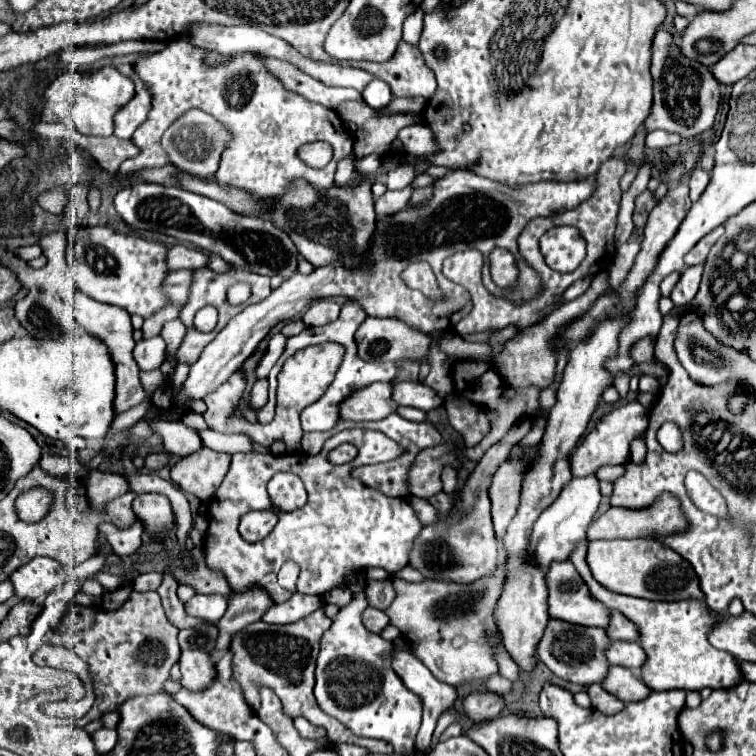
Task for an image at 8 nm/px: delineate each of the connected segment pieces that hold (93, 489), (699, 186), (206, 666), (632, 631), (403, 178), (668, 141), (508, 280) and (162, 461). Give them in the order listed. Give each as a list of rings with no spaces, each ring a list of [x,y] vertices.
[[[95,470],[87,480],[87,496],[95,512],[103,512],[103,508],[107,506],[107,500],[113,500],[115,496],[123,496],[123,492],[131,492],[129,482],[123,474]]]
[[[695,168],[691,178],[689,178],[689,186],[691,186],[691,200],[697,202],[699,196],[703,194],[703,190],[707,188],[707,182],[709,182],[709,174],[701,168]]]
[[[183,650],[179,656],[181,668],[181,686],[187,690],[205,690],[213,682],[213,660],[207,652],[199,650]]]
[[[611,612],[611,624],[607,626],[607,636],[611,640],[627,640],[627,642],[637,642],[639,632],[631,620],[627,620],[621,612]]]
[[[403,164],[403,168],[397,168],[393,172],[389,172],[387,176],[387,190],[403,190],[405,186],[409,186],[415,178],[415,170],[413,164]]]
[[[653,130],[653,132],[647,134],[645,142],[647,142],[647,148],[667,148],[667,146],[679,144],[681,136],[665,132],[665,130]]]
[[[495,248],[490,254],[492,280],[502,289],[512,288],[517,283],[517,264],[511,252]]]
[[[161,452],[161,454],[149,454],[147,460],[145,460],[145,468],[149,470],[161,470],[161,468],[167,468],[169,466],[169,454],[167,452]]]

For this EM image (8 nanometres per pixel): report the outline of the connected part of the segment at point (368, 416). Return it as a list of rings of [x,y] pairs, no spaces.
[[[375,382],[367,388],[353,392],[341,406],[343,420],[381,420],[397,410],[397,404],[391,400],[393,382]]]

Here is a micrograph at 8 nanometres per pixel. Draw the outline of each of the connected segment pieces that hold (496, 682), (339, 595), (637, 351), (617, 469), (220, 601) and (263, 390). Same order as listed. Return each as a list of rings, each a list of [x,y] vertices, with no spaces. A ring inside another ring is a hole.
[[[495,674],[495,676],[491,676],[491,678],[487,680],[485,688],[491,690],[491,692],[497,692],[497,694],[505,694],[505,692],[509,692],[509,690],[513,688],[513,682],[507,680],[507,678],[503,678],[501,674]]]
[[[341,586],[341,588],[333,588],[327,596],[323,596],[323,600],[325,600],[325,604],[337,604],[339,608],[343,608],[343,606],[347,606],[349,602],[351,602],[351,590],[347,588],[347,586]]]
[[[645,338],[645,340],[641,340],[639,344],[635,344],[635,346],[631,348],[631,356],[633,356],[633,360],[635,360],[637,364],[651,360],[651,358],[653,358],[653,338]]]
[[[605,466],[605,468],[599,468],[595,474],[599,476],[599,480],[615,482],[619,476],[623,476],[623,472],[625,472],[625,466]]]
[[[195,594],[185,604],[185,608],[191,616],[197,616],[201,620],[209,620],[209,622],[217,624],[227,610],[227,600],[217,594]]]
[[[257,380],[255,386],[251,388],[251,394],[249,394],[249,406],[253,410],[257,410],[265,402],[267,402],[267,380]]]

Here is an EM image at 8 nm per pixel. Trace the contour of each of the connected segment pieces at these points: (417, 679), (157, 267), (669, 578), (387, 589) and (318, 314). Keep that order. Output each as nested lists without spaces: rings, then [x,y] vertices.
[[[393,648],[393,660],[391,660],[391,668],[395,670],[395,674],[403,680],[403,684],[413,692],[413,694],[417,694],[419,698],[421,698],[421,702],[423,702],[423,722],[421,722],[421,728],[419,728],[419,732],[417,732],[417,742],[415,742],[415,748],[419,750],[419,752],[425,752],[427,750],[427,746],[431,744],[431,736],[433,736],[433,730],[435,730],[435,724],[437,724],[437,718],[445,712],[445,710],[449,710],[449,708],[453,708],[455,706],[455,702],[457,702],[457,690],[453,688],[453,686],[449,686],[449,684],[443,684],[441,680],[437,680],[431,672],[429,672],[429,668],[417,658],[417,656],[413,656],[413,652],[411,650],[405,650],[405,648]]]
[[[71,226],[67,232],[67,258],[73,260],[79,290],[97,302],[119,306],[141,318],[149,318],[169,304],[169,296],[163,292],[169,274],[167,250],[161,242],[121,234],[109,226]]]
[[[633,538],[633,540],[595,540],[589,542],[587,562],[593,572],[593,578],[617,594],[627,594],[635,598],[647,598],[657,602],[677,602],[687,598],[703,600],[699,580],[675,550],[661,546],[651,538]]]
[[[369,580],[367,586],[367,600],[369,600],[369,606],[373,608],[379,608],[379,610],[387,610],[391,606],[391,600],[395,600],[395,590],[391,586],[391,580]]]
[[[317,300],[311,304],[311,310],[307,310],[303,314],[303,322],[311,328],[311,326],[323,326],[323,324],[329,324],[331,320],[339,318],[339,310],[341,306],[333,300]]]

